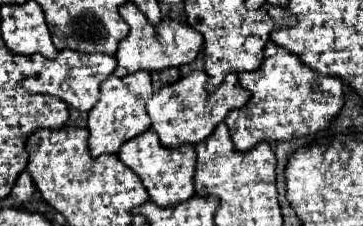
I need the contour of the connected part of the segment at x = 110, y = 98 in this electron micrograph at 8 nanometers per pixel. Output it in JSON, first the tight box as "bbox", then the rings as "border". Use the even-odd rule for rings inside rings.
{"bbox":[87,71,153,157],"border":[[[137,71],[133,75],[125,75],[125,79],[117,79],[111,75],[103,87],[101,87],[101,99],[97,105],[89,111],[87,127],[89,127],[89,151],[93,157],[99,157],[103,153],[117,153],[119,147],[141,135],[151,127],[151,119],[145,109],[145,99],[153,95],[151,87],[151,73],[149,71]]]}

